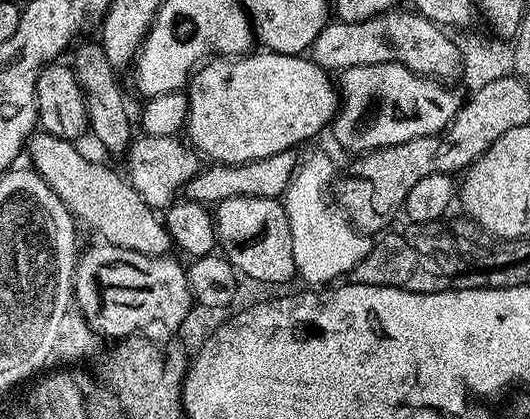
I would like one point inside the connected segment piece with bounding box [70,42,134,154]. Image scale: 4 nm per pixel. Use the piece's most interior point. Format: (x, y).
(108, 121)

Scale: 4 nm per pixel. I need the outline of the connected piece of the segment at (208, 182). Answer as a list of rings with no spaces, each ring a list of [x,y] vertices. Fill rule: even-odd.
[[[295,151],[270,154],[270,158],[258,158],[245,164],[218,164],[209,163],[194,178],[185,184],[182,192],[185,197],[205,206],[215,206],[226,198],[249,196],[250,198],[270,198],[271,200],[283,197],[292,181],[292,176],[298,167],[298,156]]]

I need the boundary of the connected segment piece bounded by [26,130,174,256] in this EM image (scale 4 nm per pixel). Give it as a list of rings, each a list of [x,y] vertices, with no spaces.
[[[37,131],[29,136],[26,145],[26,156],[29,156],[31,167],[41,178],[48,183],[50,190],[58,194],[60,201],[65,204],[69,212],[81,225],[93,228],[99,239],[106,244],[113,244],[126,250],[134,250],[138,254],[147,256],[166,256],[173,251],[172,236],[164,226],[164,221],[158,215],[157,209],[151,208],[149,204],[140,197],[138,190],[134,190],[123,175],[120,176],[112,168],[104,164],[95,164],[87,160],[82,153],[76,149],[77,145],[71,140],[63,140],[57,136],[51,136],[49,132]]]

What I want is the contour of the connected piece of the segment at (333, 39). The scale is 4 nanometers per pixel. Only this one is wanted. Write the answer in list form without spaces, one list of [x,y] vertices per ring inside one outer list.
[[[415,10],[400,11],[385,12],[382,16],[366,18],[358,22],[346,22],[339,18],[333,19],[318,34],[318,38],[314,38],[310,49],[310,59],[329,74],[339,74],[354,66],[370,66],[371,64],[390,62],[391,64],[406,66],[420,76],[430,76],[433,80],[452,82],[455,76],[457,79],[461,75],[461,49],[458,47],[457,41],[452,41],[444,33],[447,31],[441,25],[435,24],[432,20],[427,20],[419,12]]]

